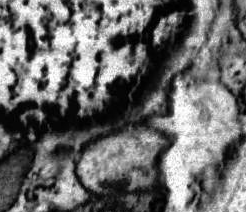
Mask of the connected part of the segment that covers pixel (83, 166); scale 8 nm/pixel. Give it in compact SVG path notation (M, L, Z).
M147 122L129 124L129 126L123 126L121 130L115 130L107 136L101 136L101 138L85 144L75 172L81 180L81 184L89 192L95 192L95 194L101 194L103 184L115 184L115 182L125 182L127 190L139 190L139 188L149 190L157 184L155 160L167 144L169 144L167 136L161 134L159 130L151 128Z

